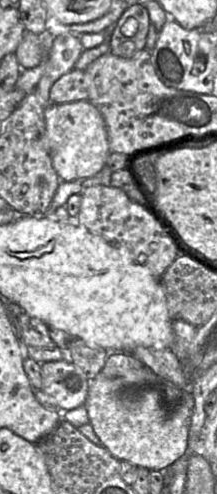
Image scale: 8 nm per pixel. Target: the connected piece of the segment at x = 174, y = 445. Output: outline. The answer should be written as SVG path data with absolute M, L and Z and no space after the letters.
M99 372L94 379L89 380L88 394L84 405L87 409L89 421L94 429L95 434L98 436L98 438L103 443L103 446L109 451L112 456L120 461L128 461L137 467L144 467L150 471L163 470L169 467L177 459L179 459L185 453L188 446L188 435L194 408L194 397L190 392L183 392L181 396L182 398L178 401L178 403L174 405L167 405L162 392L152 386L146 387L136 393L127 396L122 393L121 387L118 385L118 382L115 382L113 379L106 377L102 372Z

